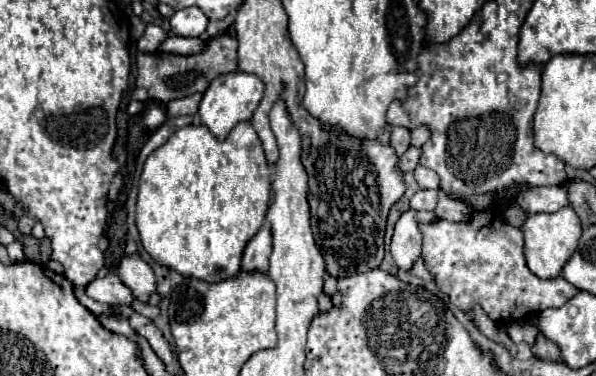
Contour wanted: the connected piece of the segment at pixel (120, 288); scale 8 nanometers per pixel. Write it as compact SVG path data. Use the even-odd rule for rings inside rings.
M109 273L107 277L95 277L85 285L85 293L91 299L109 305L129 305L133 301L131 291L119 281L115 273Z

